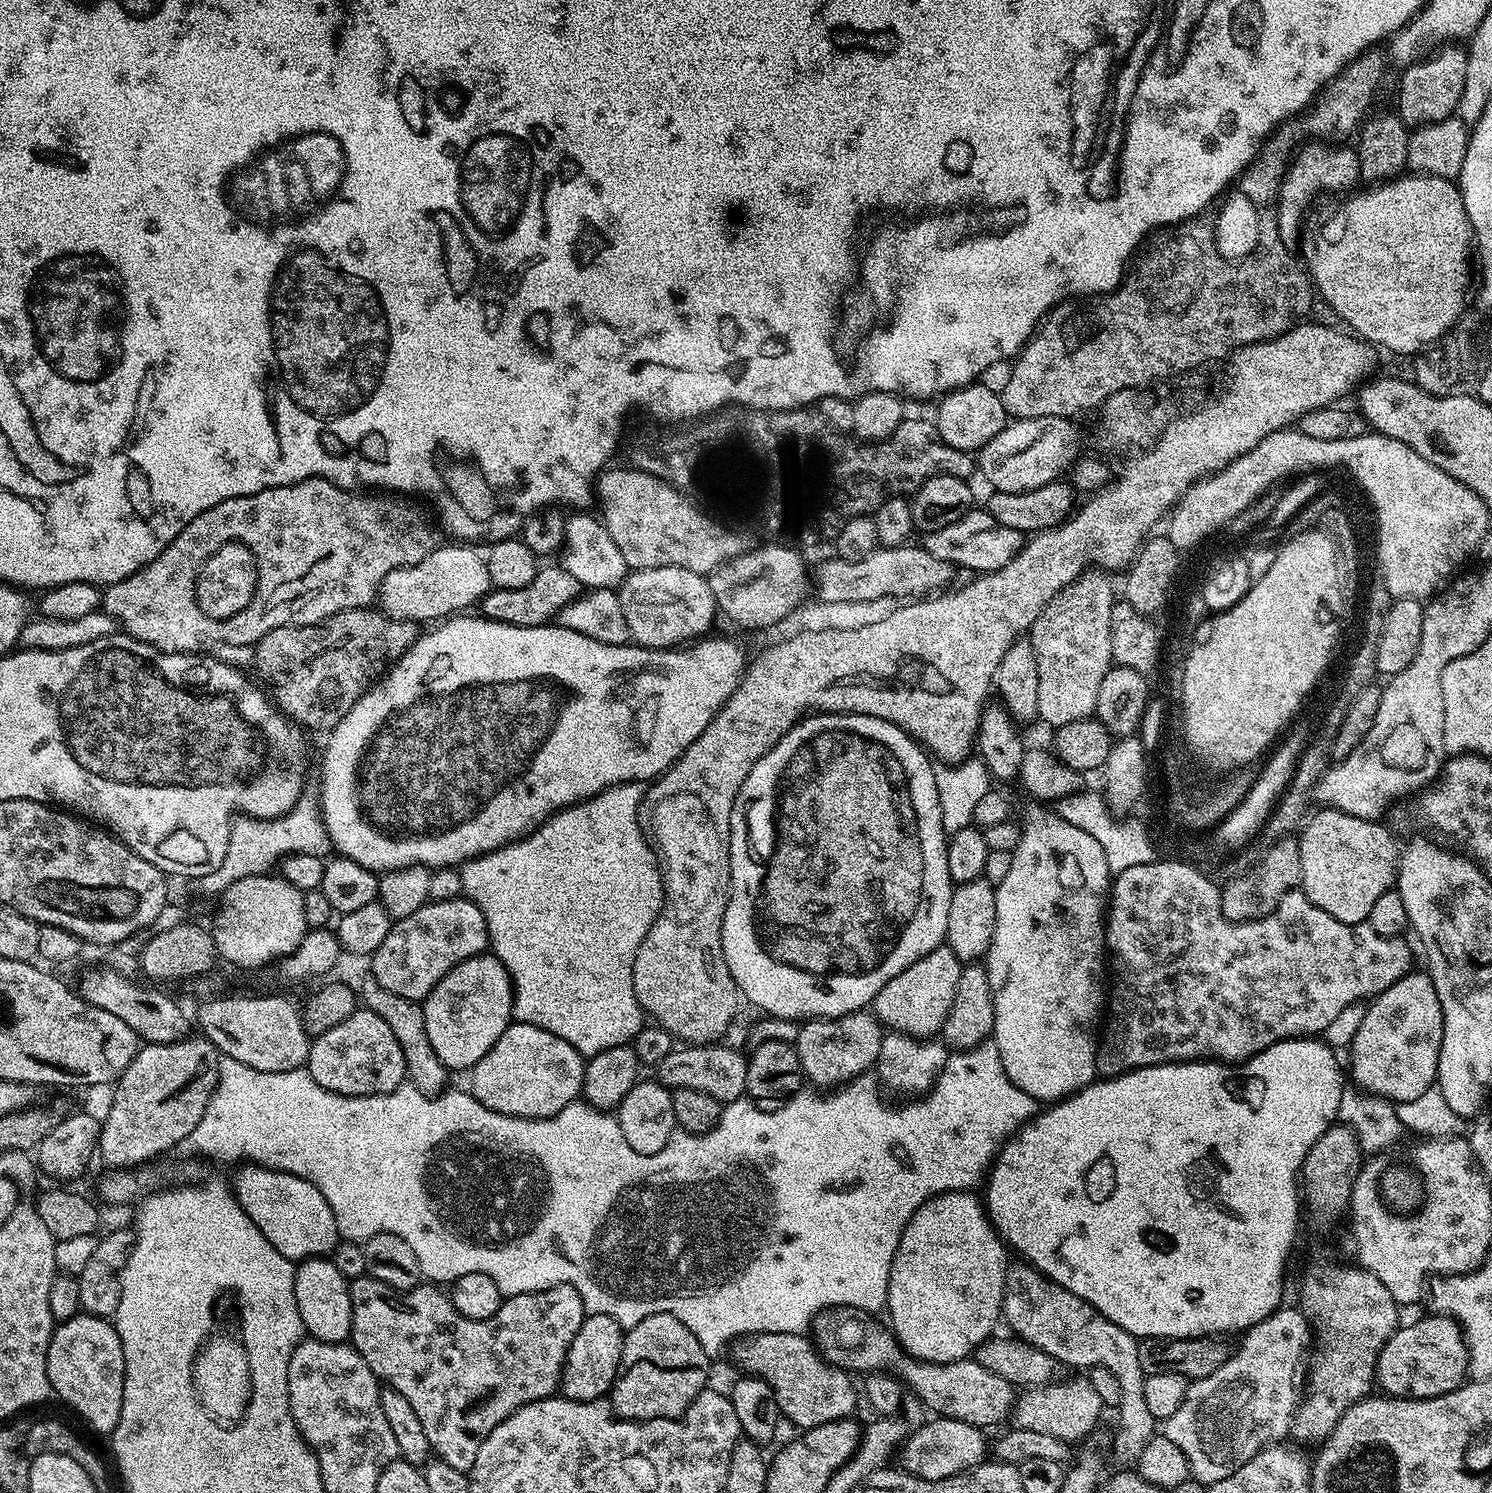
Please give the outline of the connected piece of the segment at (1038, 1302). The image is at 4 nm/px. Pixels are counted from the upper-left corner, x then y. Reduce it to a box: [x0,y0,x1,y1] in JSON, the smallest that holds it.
[1003,1275,1158,1466]

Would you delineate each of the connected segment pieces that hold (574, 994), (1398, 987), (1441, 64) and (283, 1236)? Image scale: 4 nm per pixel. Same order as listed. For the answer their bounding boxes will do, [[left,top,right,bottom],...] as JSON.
[[458,783,664,1058],[1350,970,1443,1102],[1396,46,1467,126],[230,1165,342,1262]]

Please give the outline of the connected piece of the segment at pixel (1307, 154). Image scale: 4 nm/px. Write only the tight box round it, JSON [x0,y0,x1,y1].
[1276,142,1360,249]

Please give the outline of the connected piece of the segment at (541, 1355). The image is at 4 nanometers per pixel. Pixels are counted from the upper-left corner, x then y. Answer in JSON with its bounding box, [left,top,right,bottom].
[349,1274,586,1474]

